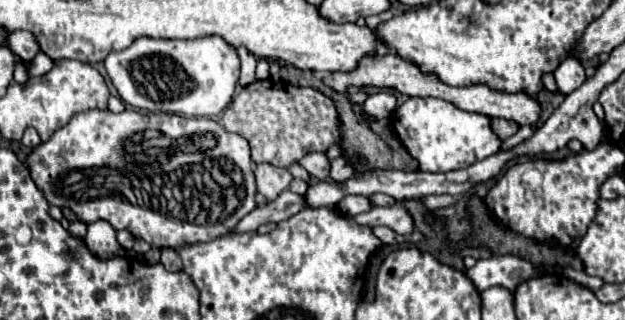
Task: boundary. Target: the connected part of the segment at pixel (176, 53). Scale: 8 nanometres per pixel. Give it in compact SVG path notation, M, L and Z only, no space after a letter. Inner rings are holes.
M142 36L132 46L110 52L104 68L120 98L140 110L172 112L182 116L216 116L232 100L240 78L238 54L224 38L202 36L194 40L154 40Z

